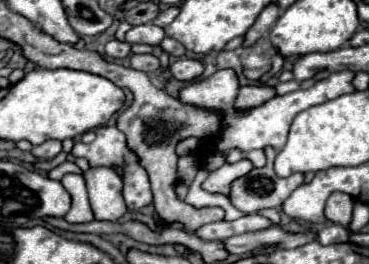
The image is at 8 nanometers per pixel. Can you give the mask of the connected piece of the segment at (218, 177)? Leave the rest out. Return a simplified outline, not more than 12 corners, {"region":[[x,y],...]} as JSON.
{"region":[[250,161],[224,163],[202,183],[208,193],[230,195],[236,179],[252,171]]}

